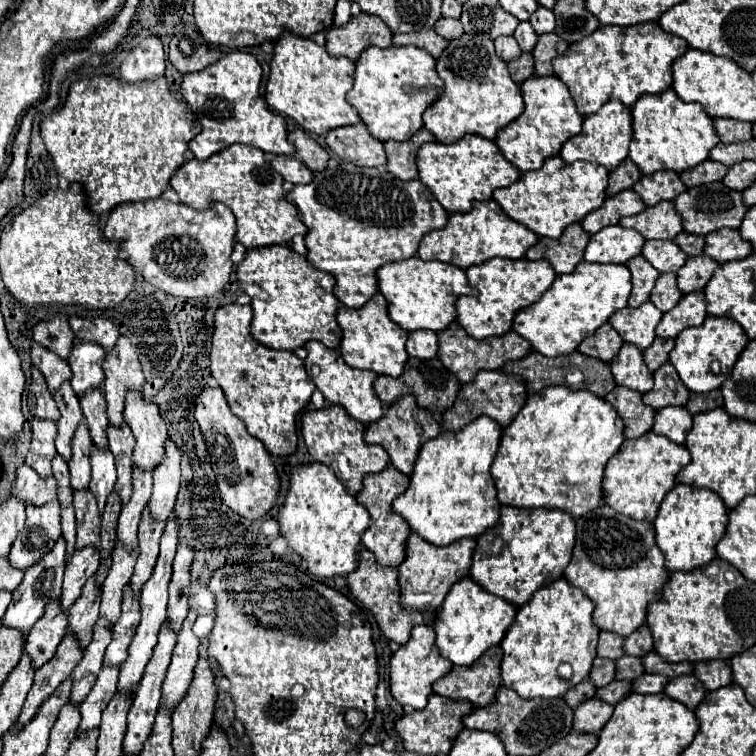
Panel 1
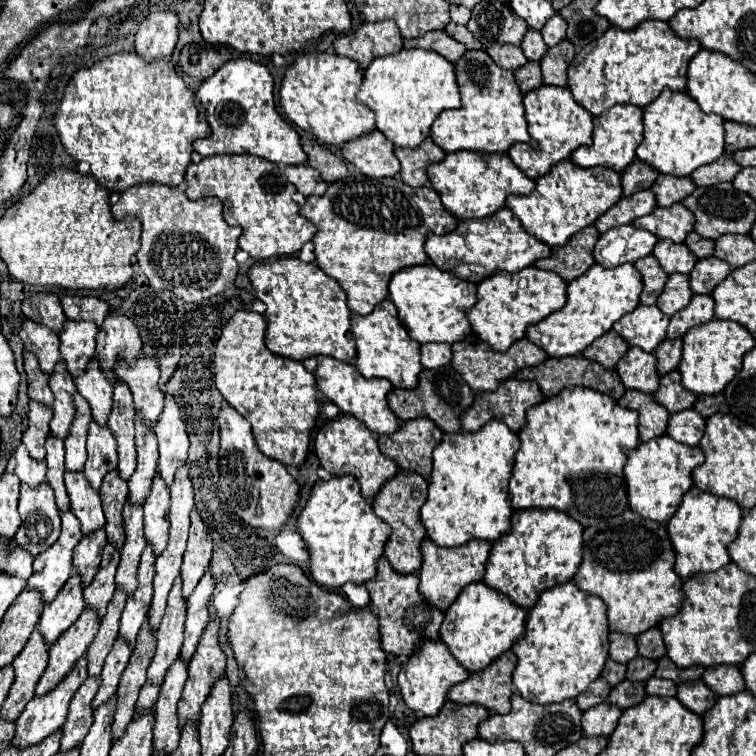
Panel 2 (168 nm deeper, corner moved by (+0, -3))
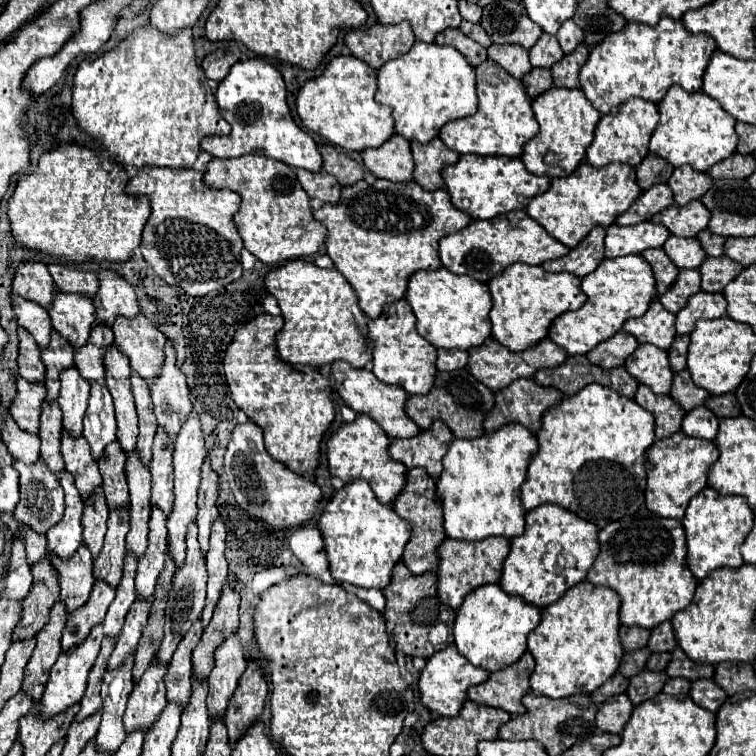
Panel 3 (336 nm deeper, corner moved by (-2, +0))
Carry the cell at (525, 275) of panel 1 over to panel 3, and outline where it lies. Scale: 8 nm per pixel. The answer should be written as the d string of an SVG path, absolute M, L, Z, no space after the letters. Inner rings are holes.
M513 263L505 273L487 283L493 299L489 313L493 325L491 335L511 351L525 351L525 347L531 347L537 339L547 335L547 329L557 315L585 303L579 283L581 279L569 273L549 273L539 265Z

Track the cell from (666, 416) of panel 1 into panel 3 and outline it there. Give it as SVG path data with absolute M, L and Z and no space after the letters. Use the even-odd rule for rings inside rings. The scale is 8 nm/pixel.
M703 405L685 413L683 423L681 423L681 431L685 435L699 437L699 439L709 439L709 441L715 439L717 427L719 427L719 419L713 415L713 411L709 411Z

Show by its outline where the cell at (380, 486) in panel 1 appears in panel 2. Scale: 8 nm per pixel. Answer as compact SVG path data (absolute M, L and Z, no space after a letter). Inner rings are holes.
M399 472L395 478L391 478L389 482L385 482L385 486L379 490L379 494L373 500L373 510L375 514L385 520L387 524L393 526L393 534L385 546L385 556L391 562L391 566L397 572L403 574L411 574L417 572L421 568L423 556L421 556L421 542L427 538L427 530L421 524L419 518L419 510L425 504L427 498L427 480L421 478L415 472ZM397 524L399 524L399 538L397 538Z

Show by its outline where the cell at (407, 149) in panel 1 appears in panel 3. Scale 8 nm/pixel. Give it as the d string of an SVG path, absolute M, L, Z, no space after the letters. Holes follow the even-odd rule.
M437 137L427 145L411 143L411 153L415 161L413 181L417 181L425 191L435 191L443 187L441 169L459 159L459 155L445 147L445 143L441 143L441 139Z

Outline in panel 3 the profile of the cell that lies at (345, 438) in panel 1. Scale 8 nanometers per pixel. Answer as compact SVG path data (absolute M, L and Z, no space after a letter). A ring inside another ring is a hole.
M357 415L355 421L343 423L327 439L329 473L339 477L343 483L349 483L357 477L365 479L381 503L391 503L403 489L407 467L399 461L393 461L387 453L387 447L389 447L387 433L381 427L377 427L377 423L373 419L369 419L367 415Z

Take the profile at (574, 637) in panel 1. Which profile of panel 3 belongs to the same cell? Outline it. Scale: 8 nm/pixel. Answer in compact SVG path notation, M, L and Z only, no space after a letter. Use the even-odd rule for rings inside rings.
M581 581L571 587L555 603L541 611L541 623L529 635L527 647L535 659L531 673L531 691L551 699L569 695L589 695L605 679L609 679L623 655L619 643L619 597L607 587L597 587L589 581Z

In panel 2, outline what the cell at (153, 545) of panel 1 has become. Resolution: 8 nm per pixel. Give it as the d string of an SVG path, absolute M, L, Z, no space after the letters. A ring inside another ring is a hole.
M159 470L155 472L155 482L151 486L151 494L145 508L145 538L153 544L155 556L163 552L169 536L169 488L163 486L163 478L159 478Z

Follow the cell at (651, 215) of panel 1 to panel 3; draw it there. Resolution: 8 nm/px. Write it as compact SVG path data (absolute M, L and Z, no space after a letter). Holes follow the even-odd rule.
M701 201L687 203L683 207L671 205L657 215L651 217L653 223L661 223L669 229L671 235L677 237L695 237L699 231L703 231L709 223L709 211Z

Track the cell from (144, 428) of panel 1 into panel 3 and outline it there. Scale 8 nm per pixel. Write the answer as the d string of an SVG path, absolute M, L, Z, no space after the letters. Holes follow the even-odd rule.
M141 313L137 319L133 319L133 323L129 323L129 319L117 319L111 329L115 333L113 347L129 357L131 369L141 379L149 383L155 381L165 361L163 349L167 339L163 337L163 333L157 331Z

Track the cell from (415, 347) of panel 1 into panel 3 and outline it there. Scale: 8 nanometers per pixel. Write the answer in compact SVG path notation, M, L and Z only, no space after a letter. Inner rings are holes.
M437 349L437 369L453 371L467 365L467 351L461 349Z

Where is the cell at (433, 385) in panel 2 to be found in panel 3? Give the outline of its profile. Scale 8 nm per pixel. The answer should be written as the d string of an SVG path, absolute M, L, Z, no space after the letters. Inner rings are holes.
M457 369L451 373L439 373L435 379L433 389L427 395L413 395L405 403L405 413L421 427L429 427L433 419L441 419L455 437L479 437L483 435L481 419L489 413L489 407L493 407L493 391L487 389L483 383L479 383L467 369Z

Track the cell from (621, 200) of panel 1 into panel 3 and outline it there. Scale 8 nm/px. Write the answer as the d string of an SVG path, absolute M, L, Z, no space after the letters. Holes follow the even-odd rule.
M653 185L651 189L643 191L641 197L629 207L623 215L615 219L617 225L637 225L649 221L655 213L663 211L665 207L673 205L673 191L667 185Z

